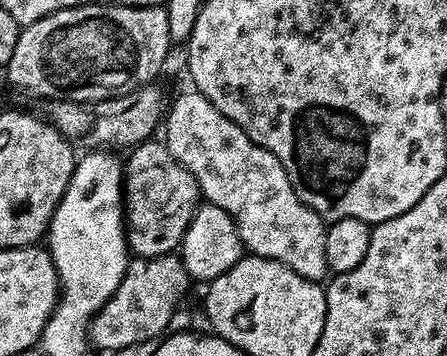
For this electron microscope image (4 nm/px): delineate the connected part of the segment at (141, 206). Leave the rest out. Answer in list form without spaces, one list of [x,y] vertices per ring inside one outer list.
[[[163,141],[140,143],[127,155],[124,163],[124,236],[128,238],[128,250],[138,259],[171,255],[179,248],[194,213],[201,205],[198,181],[194,181],[192,174],[173,157],[168,144]]]

